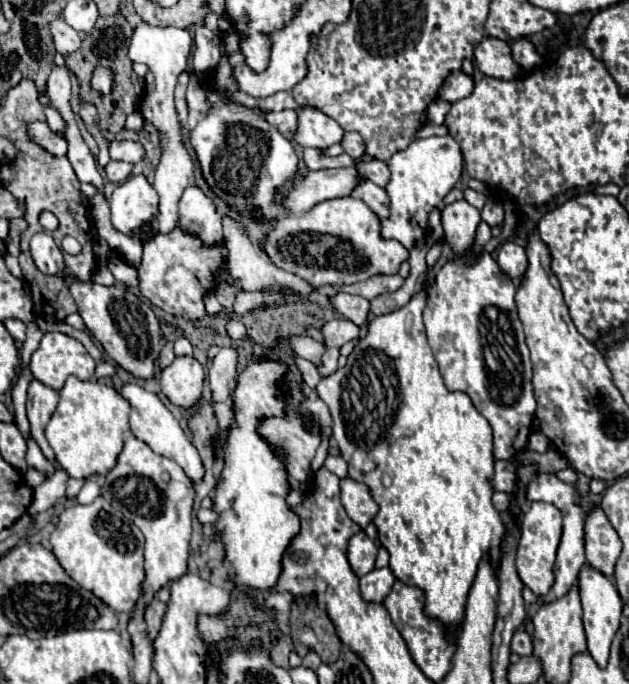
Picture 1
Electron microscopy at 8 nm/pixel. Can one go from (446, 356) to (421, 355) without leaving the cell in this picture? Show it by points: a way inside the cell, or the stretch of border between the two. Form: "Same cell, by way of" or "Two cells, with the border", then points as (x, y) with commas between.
Two cells, with the border (429, 343), (447, 389), (467, 393), (473, 400), (473, 405), (475, 405), (477, 411), (489, 421), (489, 424)

